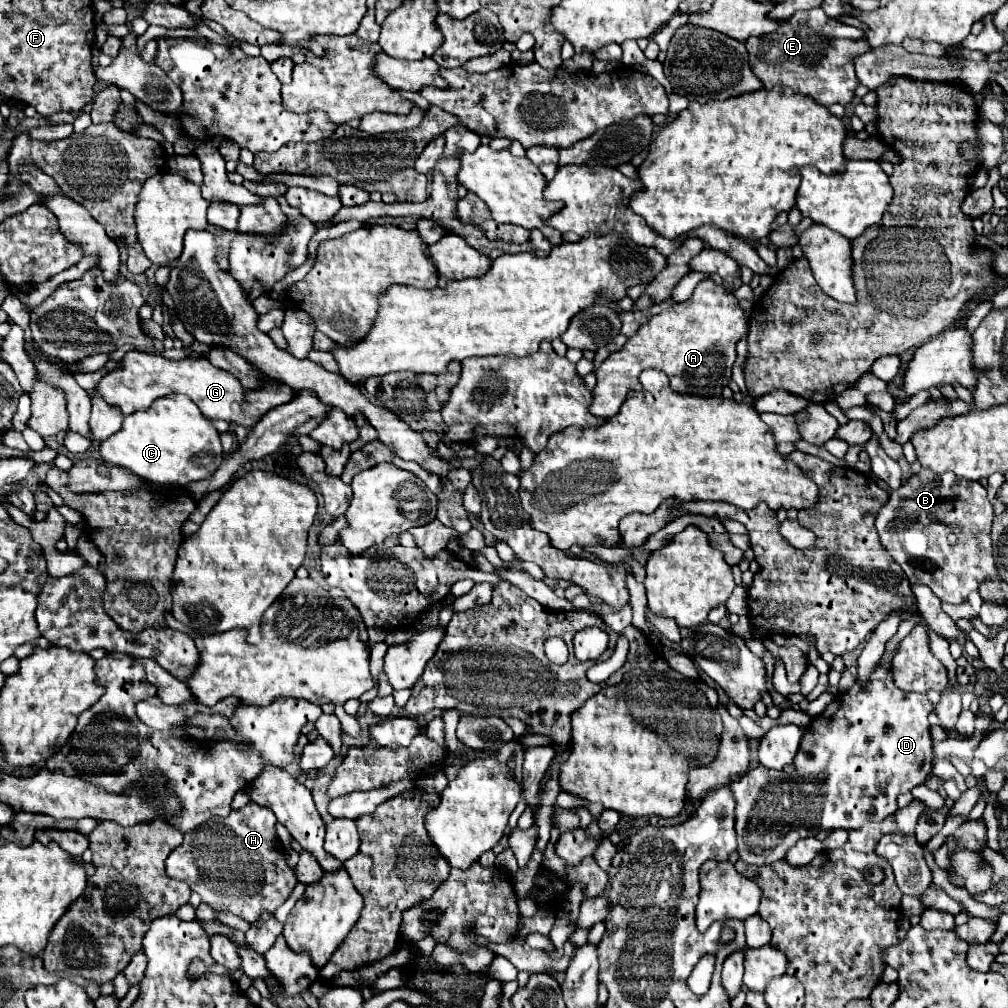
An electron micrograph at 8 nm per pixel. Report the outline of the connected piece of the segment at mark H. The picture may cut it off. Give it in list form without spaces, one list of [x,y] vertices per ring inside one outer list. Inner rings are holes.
[[[253,801],[239,811],[231,811],[229,823],[209,821],[197,831],[185,833],[185,841],[181,843],[181,847],[171,851],[171,855],[167,857],[167,875],[171,879],[189,883],[191,889],[197,891],[211,909],[229,909],[245,921],[253,923],[263,911],[273,913],[279,905],[283,905],[297,885],[293,869],[285,863],[285,849],[277,839],[275,823],[277,819],[273,811],[269,811],[267,807],[259,807]]]

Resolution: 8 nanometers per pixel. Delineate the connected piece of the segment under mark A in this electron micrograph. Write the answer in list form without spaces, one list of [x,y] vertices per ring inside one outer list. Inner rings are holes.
[[[711,279],[701,281],[693,297],[685,303],[675,303],[671,309],[655,315],[649,319],[647,325],[643,325],[627,343],[621,351],[611,353],[601,367],[595,371],[597,375],[597,387],[593,389],[595,397],[591,403],[591,413],[597,417],[613,417],[617,415],[617,409],[621,409],[623,401],[631,391],[637,391],[639,387],[639,373],[643,369],[661,369],[667,373],[671,387],[679,393],[691,393],[691,395],[721,395],[723,387],[729,385],[731,381],[731,369],[737,359],[737,341],[747,335],[747,325],[749,313],[741,309],[739,299],[735,299],[731,293],[725,291],[723,285],[715,285]]]

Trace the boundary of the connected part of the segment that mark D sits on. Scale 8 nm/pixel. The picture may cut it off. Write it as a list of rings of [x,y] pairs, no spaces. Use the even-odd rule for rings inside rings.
[[[881,663],[871,671],[865,687],[855,683],[849,691],[841,693],[827,705],[827,709],[817,715],[811,727],[805,731],[801,739],[801,747],[795,759],[795,773],[787,775],[783,771],[771,771],[767,767],[753,767],[739,779],[735,779],[729,789],[735,799],[735,815],[749,815],[749,835],[747,825],[737,825],[737,853],[745,863],[753,865],[771,865],[779,859],[785,859],[787,851],[799,841],[801,821],[809,821],[809,833],[817,833],[823,829],[857,829],[865,821],[881,821],[887,815],[895,813],[897,797],[901,793],[911,791],[913,787],[927,781],[933,769],[933,741],[931,741],[931,725],[927,715],[935,709],[935,705],[927,699],[927,695],[905,693],[893,683],[893,673],[885,669]],[[759,821],[759,827],[753,823]]]

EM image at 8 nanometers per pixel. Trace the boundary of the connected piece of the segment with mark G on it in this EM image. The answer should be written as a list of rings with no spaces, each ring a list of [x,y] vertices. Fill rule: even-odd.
[[[139,351],[127,353],[123,359],[123,367],[103,377],[95,391],[107,403],[119,405],[123,415],[149,409],[153,399],[159,399],[159,395],[181,393],[193,399],[193,403],[207,419],[223,419],[227,423],[243,427],[253,427],[267,411],[289,403],[299,393],[275,379],[265,379],[265,387],[257,387],[257,391],[245,391],[241,383],[233,375],[229,375],[229,371],[221,371],[219,367],[211,365],[207,357],[185,357],[181,361],[171,361],[161,355],[147,355]]]

